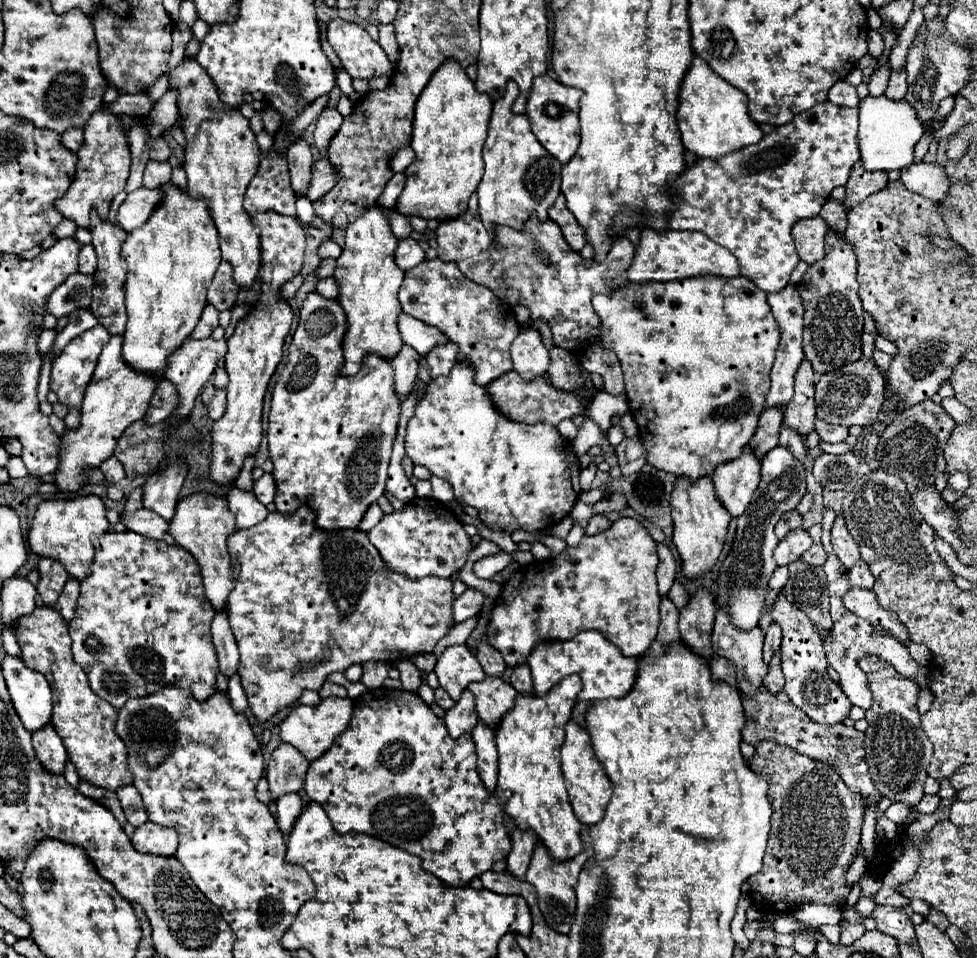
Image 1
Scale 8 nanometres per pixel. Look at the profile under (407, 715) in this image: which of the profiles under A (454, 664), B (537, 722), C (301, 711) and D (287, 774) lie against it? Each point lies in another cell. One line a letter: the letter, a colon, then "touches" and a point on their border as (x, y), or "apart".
A: apart
B: touches (506, 801)
C: touches (334, 739)
D: touches (305, 774)

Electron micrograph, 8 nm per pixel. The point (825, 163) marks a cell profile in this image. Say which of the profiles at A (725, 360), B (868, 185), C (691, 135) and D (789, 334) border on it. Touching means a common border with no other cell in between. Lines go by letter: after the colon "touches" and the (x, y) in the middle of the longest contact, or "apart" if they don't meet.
A: touches (754, 283)
B: touches (850, 171)
C: touches (730, 151)
D: touches (779, 290)

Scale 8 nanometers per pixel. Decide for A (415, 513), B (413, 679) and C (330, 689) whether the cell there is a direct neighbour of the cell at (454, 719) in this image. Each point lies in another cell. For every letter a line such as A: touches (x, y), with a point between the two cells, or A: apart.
A: apart
B: apart
C: apart

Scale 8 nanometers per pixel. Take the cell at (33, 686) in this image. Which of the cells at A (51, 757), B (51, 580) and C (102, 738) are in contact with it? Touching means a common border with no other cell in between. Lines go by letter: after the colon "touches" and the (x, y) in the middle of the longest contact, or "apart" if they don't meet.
A: touches (41, 727)
B: apart
C: touches (45, 679)

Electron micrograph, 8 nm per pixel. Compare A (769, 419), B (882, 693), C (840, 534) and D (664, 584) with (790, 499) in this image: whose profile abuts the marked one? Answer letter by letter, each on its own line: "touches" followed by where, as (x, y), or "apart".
A: touches (769, 450)
B: apart
C: apart
D: apart

